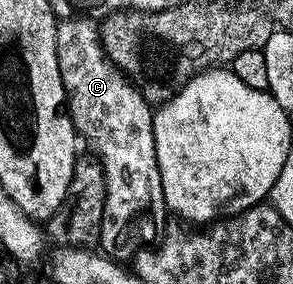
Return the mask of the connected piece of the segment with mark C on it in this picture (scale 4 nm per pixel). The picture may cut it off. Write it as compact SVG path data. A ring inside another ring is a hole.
M86 17L59 20L56 47L60 75L66 88L70 120L74 122L77 136L81 140L83 137L90 144L89 152L100 162L102 177L106 181L104 215L100 227L102 236L100 249L105 256L119 263L126 263L143 249L153 246L163 230L167 228L165 225L168 210L164 199L164 187L160 183L160 167L156 163L152 106L150 102L143 99L141 91L135 87L134 82L129 80L118 66L110 62L97 20L89 21Z

